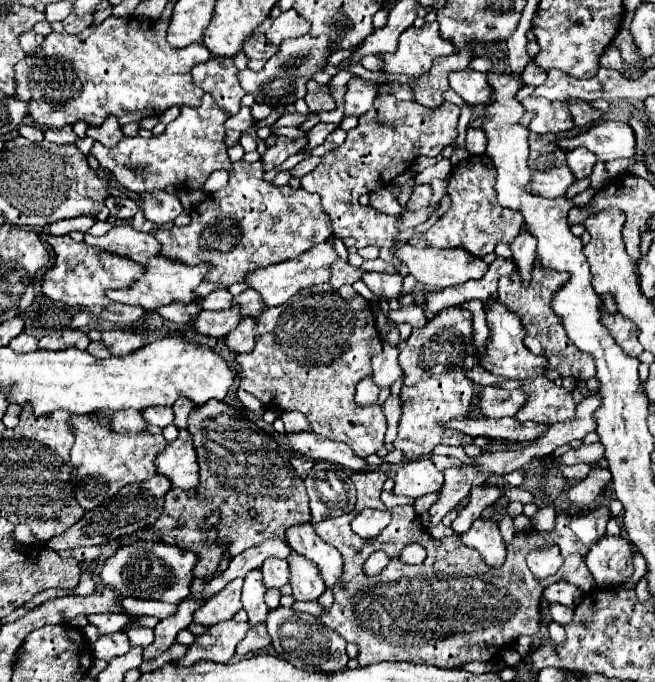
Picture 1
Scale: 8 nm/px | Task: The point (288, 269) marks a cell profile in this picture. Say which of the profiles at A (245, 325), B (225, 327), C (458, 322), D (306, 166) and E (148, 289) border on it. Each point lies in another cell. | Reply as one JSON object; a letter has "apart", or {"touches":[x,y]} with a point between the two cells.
{"A":"apart","B":"apart","C":"apart","D":"apart","E":"apart"}

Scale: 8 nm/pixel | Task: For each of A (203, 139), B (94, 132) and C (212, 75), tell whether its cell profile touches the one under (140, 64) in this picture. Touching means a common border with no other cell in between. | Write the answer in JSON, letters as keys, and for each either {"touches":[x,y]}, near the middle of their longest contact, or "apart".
{"A":{"touches":[194,106]},"B":{"touches":[104,120]},"C":{"touches":[192,78]}}

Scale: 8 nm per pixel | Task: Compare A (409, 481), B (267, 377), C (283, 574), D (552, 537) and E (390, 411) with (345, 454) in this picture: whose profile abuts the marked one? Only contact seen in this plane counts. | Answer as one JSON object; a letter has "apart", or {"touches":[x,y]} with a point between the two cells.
{"A":"apart","B":{"touches":[337,441]},"C":"apart","D":{"touches":[359,471]},"E":"apart"}

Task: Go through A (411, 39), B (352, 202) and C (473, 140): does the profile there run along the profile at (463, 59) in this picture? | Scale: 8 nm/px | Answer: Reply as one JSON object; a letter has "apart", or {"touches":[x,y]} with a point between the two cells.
{"A":{"touches":[433,61]},"B":{"touches":[427,106]},"C":"apart"}

